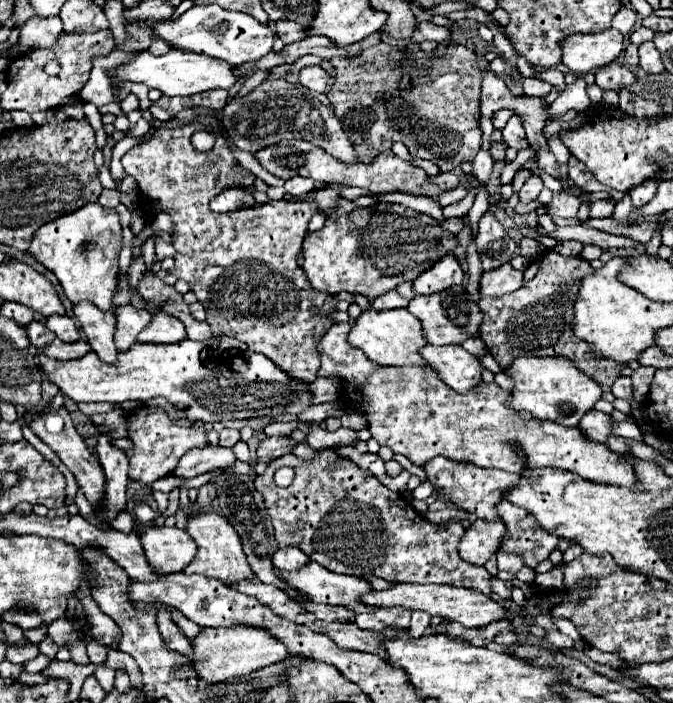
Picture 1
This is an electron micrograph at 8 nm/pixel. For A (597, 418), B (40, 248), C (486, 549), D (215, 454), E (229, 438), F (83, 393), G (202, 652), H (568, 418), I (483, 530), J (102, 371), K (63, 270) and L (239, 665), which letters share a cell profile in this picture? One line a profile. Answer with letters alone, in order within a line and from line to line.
A
B K
C I
D
E
F J
G L
H

